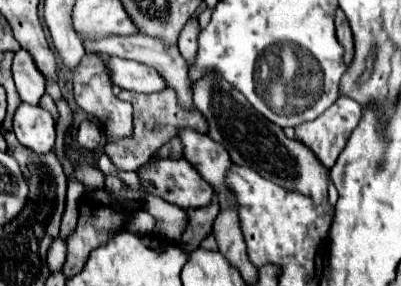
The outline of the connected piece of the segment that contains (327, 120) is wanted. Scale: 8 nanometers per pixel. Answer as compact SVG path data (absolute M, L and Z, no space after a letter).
M338 97L336 103L320 115L320 119L294 127L296 139L308 145L324 165L334 165L360 117L362 107L356 101Z

